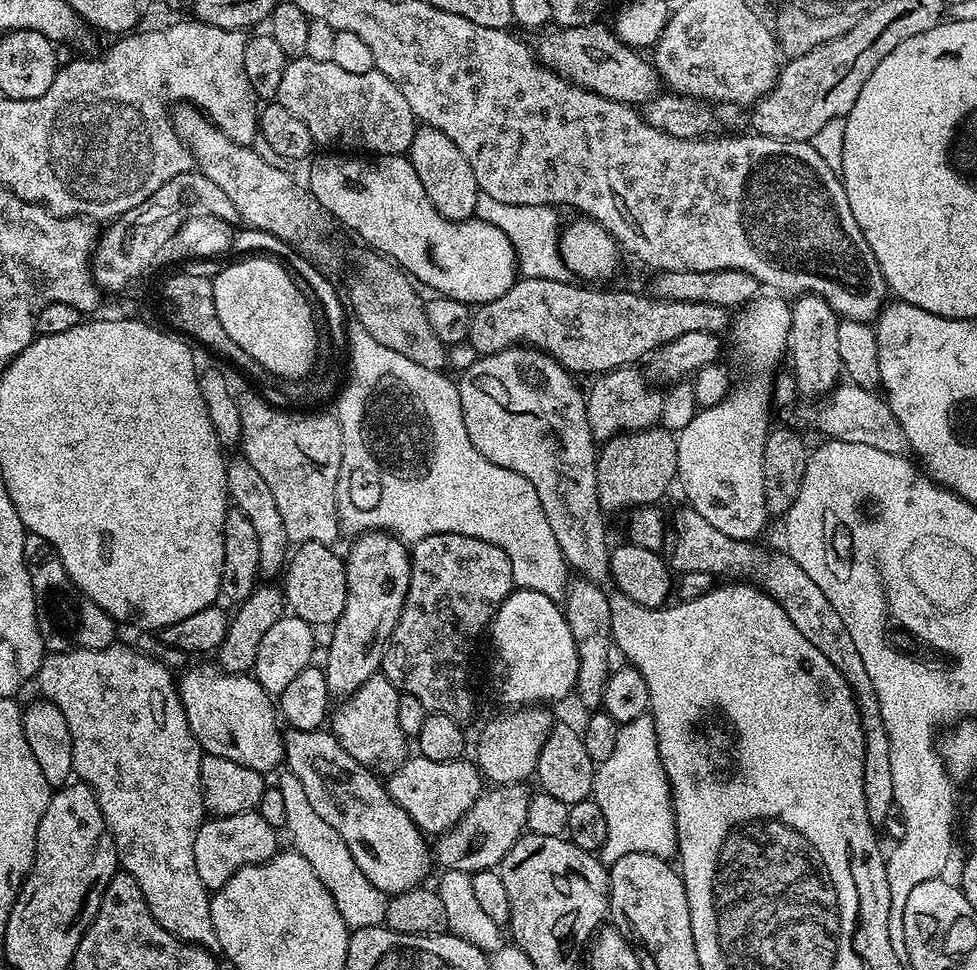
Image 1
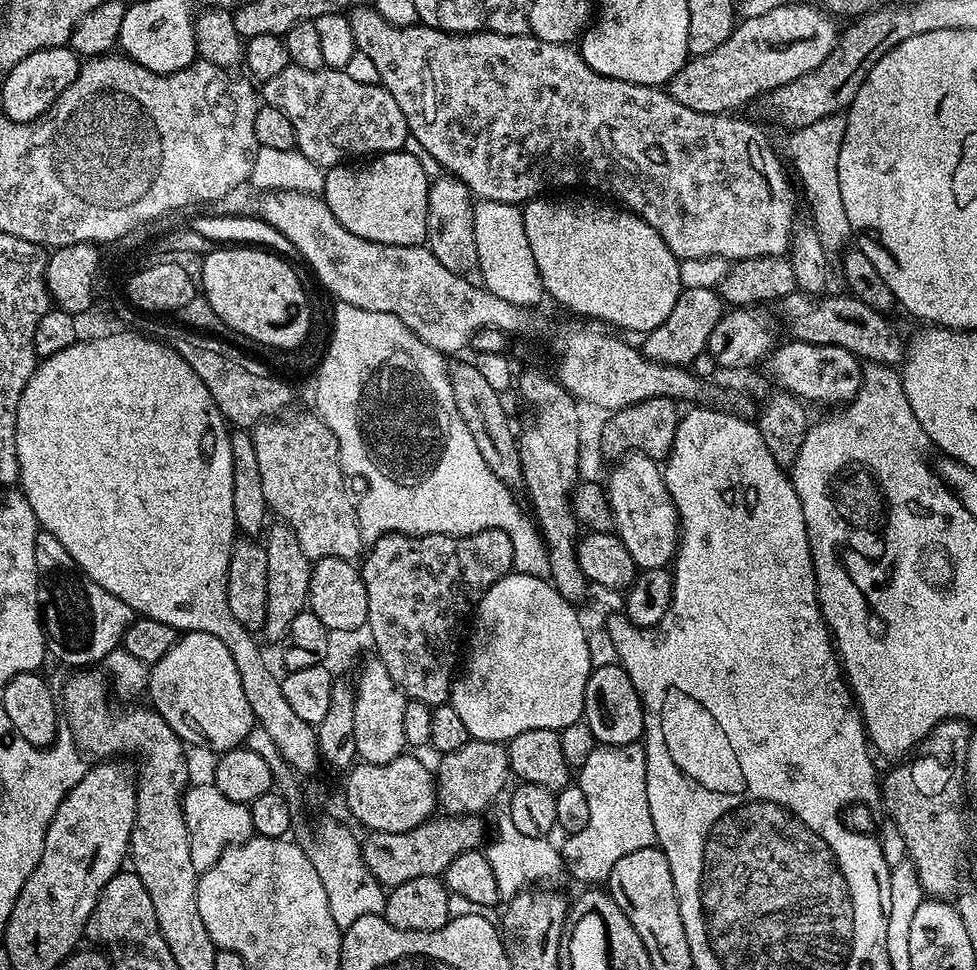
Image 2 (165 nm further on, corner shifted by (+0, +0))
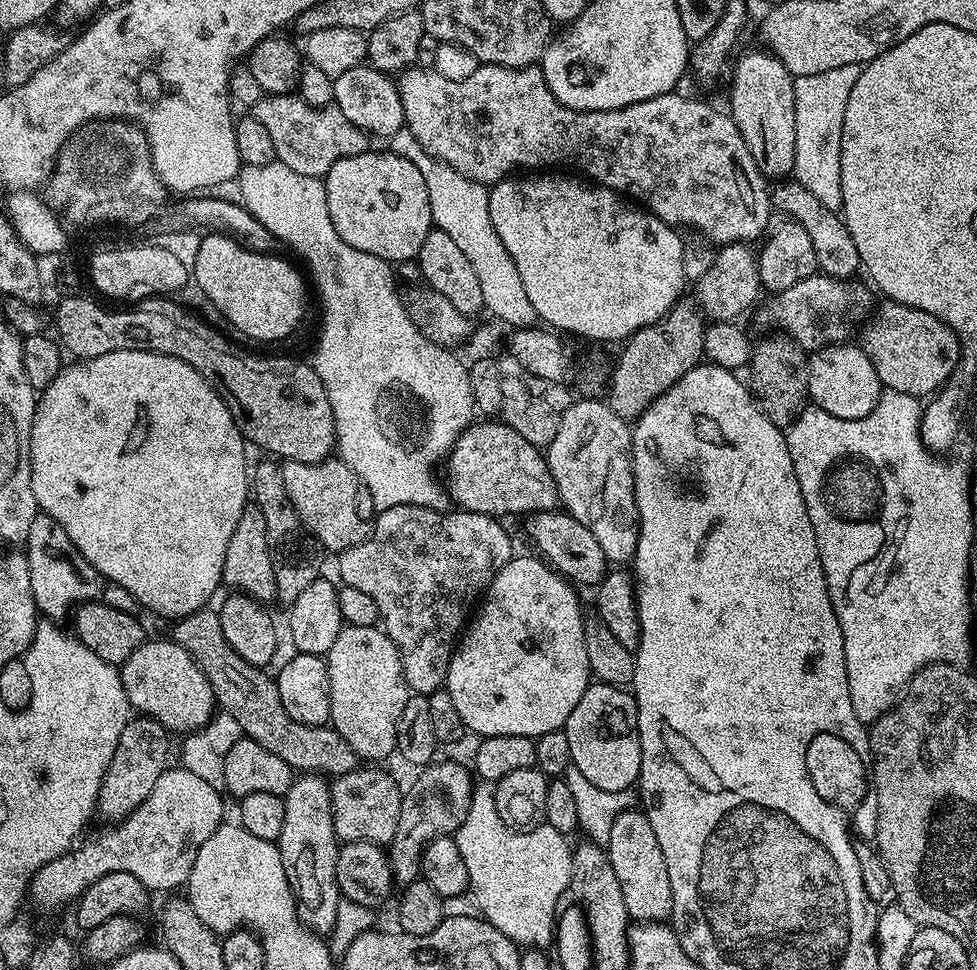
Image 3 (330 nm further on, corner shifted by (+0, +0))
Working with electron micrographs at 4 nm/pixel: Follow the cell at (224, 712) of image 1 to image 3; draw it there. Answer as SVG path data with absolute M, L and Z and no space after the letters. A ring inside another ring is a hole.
M165 638L165 640L145 639L144 644L138 646L138 650L134 650L134 654L130 654L130 658L126 658L124 664L119 665L119 669L122 678L120 687L126 694L129 705L139 715L149 716L152 720L156 720L163 728L168 729L169 733L191 734L212 723L214 713L218 708L214 690L210 686L206 674L202 674L202 670L194 662L192 655L182 646L178 646L175 640L171 638Z

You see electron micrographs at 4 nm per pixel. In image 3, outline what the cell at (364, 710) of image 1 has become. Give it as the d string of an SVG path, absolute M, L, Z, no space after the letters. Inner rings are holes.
M346 626L338 634L334 646L327 654L330 674L330 724L355 750L364 762L380 762L396 752L398 718L402 718L402 706L406 706L410 689L404 681L402 662L394 642L379 627Z

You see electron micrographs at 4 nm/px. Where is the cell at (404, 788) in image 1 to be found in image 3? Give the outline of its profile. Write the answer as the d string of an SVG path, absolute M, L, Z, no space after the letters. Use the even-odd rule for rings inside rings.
M358 766L350 774L342 774L331 781L332 813L334 814L334 830L337 841L370 842L381 846L391 845L394 830L398 830L398 814L402 810L402 788L388 772L379 772L376 766Z

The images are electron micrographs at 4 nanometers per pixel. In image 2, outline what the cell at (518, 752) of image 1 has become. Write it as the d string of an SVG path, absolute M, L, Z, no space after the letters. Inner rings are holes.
M469 739L462 750L445 752L439 757L440 769L435 769L436 777L436 803L449 816L475 816L483 813L483 808L488 808L500 796L504 783L510 780L508 770L508 749L503 743L494 740Z

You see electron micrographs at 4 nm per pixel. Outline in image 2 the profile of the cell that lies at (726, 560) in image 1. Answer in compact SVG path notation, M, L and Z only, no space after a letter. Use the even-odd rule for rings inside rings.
M635 450L613 464L616 465L606 479L606 491L615 535L619 536L622 546L630 550L637 569L668 568L676 555L678 521L661 465L653 457Z

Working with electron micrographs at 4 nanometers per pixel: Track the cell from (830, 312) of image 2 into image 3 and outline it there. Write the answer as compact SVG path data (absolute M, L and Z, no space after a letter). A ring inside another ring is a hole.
M885 299L883 303L877 303L871 315L863 321L859 329L859 332L861 331L860 340L858 339L859 347L864 349L866 358L874 362L874 370L878 370L878 378L885 389L898 390L898 394L910 394L917 398L931 397L947 382L951 371L958 363L957 333L950 330L950 326L946 326L938 318L934 318L934 314L926 314L926 310L899 304L897 300Z

